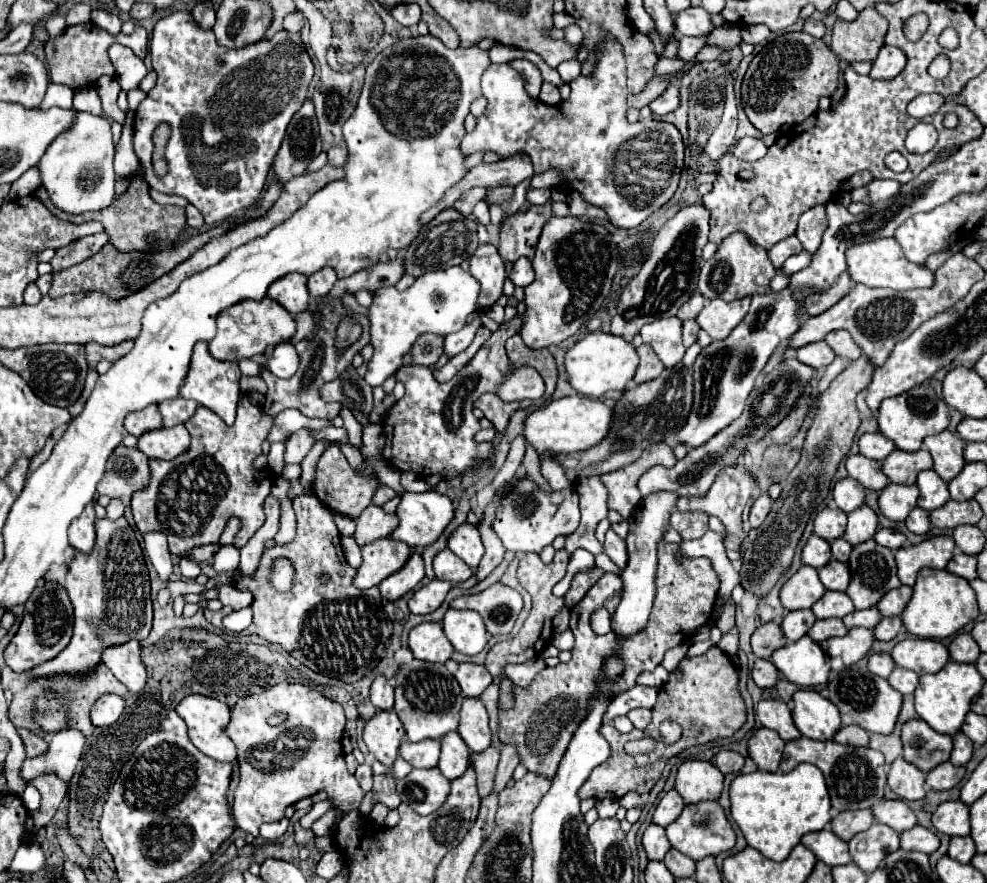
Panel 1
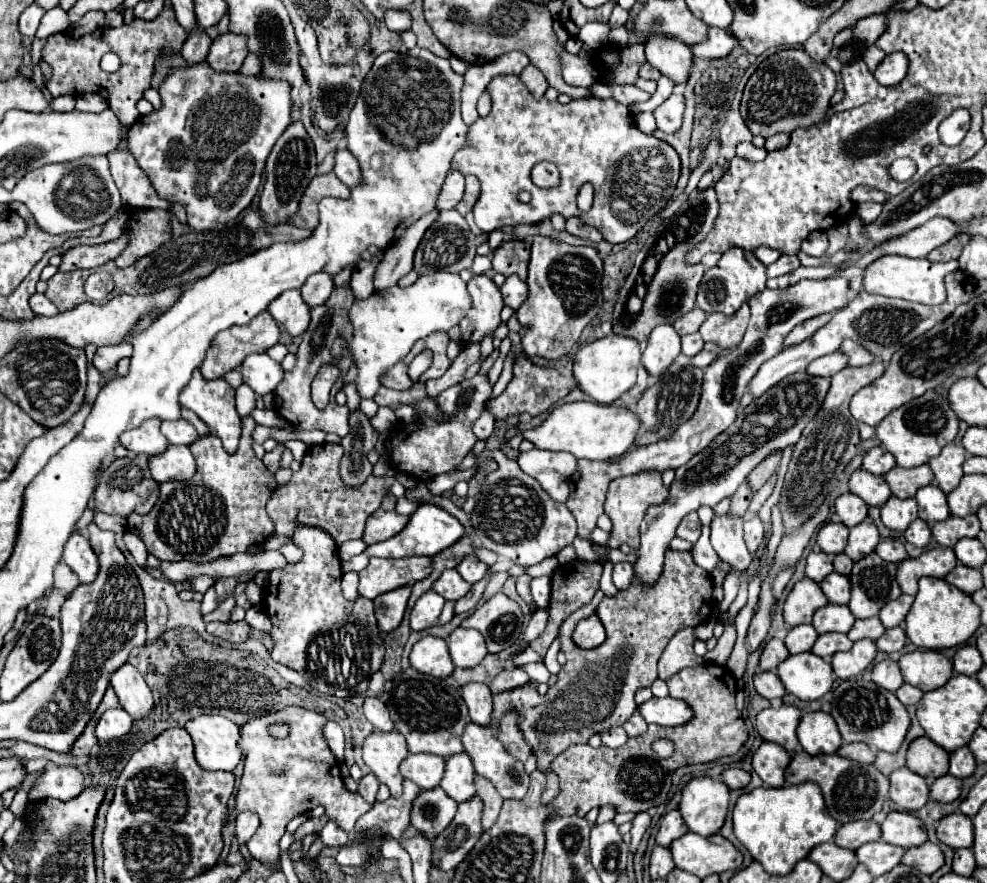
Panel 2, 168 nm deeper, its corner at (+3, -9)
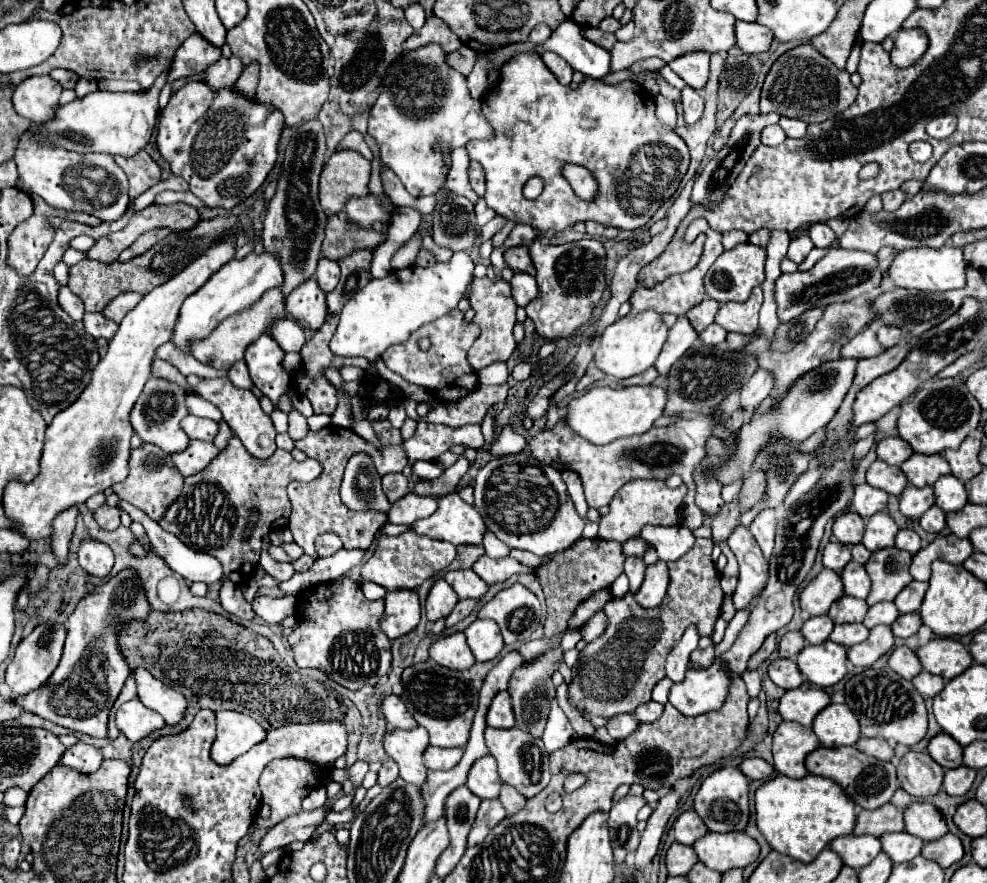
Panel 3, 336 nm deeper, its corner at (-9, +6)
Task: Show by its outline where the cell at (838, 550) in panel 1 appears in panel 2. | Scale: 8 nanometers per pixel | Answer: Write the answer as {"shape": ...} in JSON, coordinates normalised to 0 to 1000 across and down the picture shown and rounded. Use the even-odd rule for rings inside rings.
{"shape":[[[851,626],[851,629],[845,631],[845,644],[847,644],[847,649],[851,649],[851,651],[861,651],[863,640],[865,640],[865,638],[863,638],[861,631],[857,631],[855,626]]]}

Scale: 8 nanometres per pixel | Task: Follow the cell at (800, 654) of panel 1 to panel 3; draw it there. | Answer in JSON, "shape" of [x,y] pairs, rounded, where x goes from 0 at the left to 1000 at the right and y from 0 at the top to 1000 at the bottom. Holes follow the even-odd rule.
{"shape":[[[841,725],[829,732],[817,732],[809,741],[806,752],[819,772],[831,779],[845,777],[857,766],[857,734]]]}

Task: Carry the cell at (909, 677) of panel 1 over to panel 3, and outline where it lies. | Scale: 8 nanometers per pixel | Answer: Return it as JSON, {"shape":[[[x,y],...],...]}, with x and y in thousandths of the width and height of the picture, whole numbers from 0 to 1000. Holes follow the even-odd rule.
{"shape":[[[934,759],[926,770],[924,775],[928,777],[928,781],[934,786],[934,788],[948,788],[954,779],[956,779],[956,768],[954,766],[946,766],[938,759]]]}

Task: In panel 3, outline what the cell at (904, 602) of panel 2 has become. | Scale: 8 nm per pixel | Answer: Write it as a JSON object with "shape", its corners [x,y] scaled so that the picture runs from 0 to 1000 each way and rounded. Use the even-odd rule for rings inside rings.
{"shape":[[[924,659],[922,664],[918,664],[906,680],[912,695],[932,691],[932,684],[934,684],[934,677],[936,677],[938,668],[940,668],[940,659]]]}

